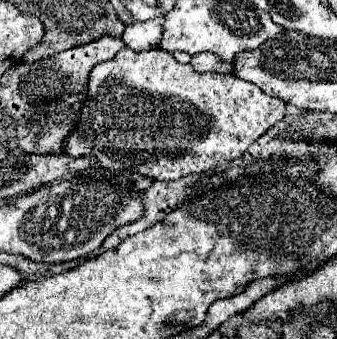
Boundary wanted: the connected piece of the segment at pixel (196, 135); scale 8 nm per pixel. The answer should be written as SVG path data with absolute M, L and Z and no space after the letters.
M122 48L112 60L98 64L92 74L90 74L90 82L88 82L88 98L84 102L82 108L82 118L76 126L76 130L72 132L72 138L66 138L66 154L70 156L84 156L84 154L92 154L98 158L98 166L102 168L110 168L110 170L130 170L130 172L138 172L142 176L154 178L154 180L178 180L182 176L190 176L190 174L204 174L210 170L216 170L224 164L230 164L232 160L240 158L246 148L260 138L268 128L272 128L276 122L280 122L284 118L284 110L286 104L280 102L280 98L272 98L268 94L264 94L256 84L252 82L244 82L242 78L236 78L234 74L216 74L216 72L206 72L200 74L196 72L190 64L180 64L172 58L170 52L154 48L148 52L134 52L130 48Z

